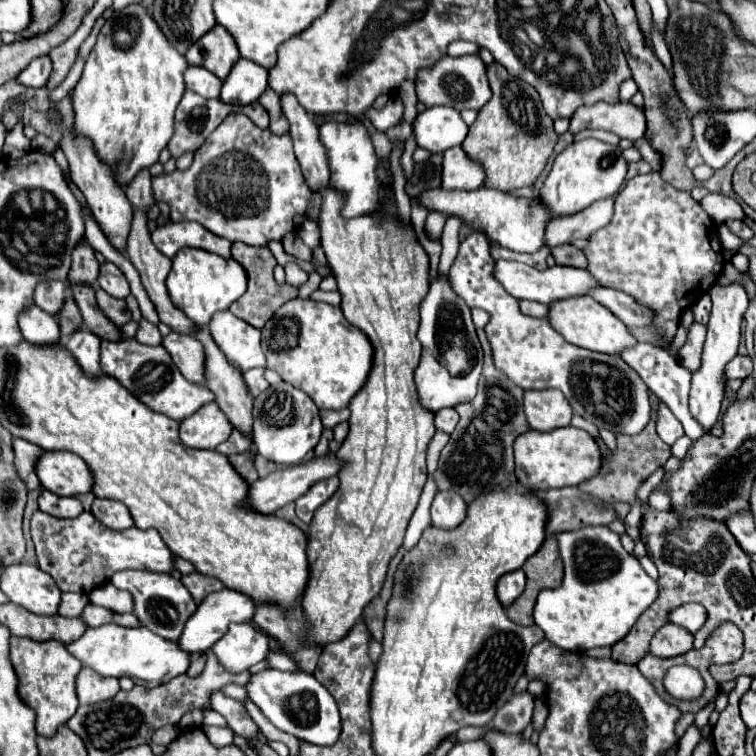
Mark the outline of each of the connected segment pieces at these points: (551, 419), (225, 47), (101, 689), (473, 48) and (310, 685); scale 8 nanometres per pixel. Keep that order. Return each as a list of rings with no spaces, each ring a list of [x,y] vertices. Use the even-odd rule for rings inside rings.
[[[527,390],[525,392],[525,416],[531,428],[549,432],[571,422],[571,406],[559,390]]]
[[[217,24],[187,50],[185,58],[189,66],[211,70],[211,74],[217,74],[219,80],[225,80],[235,62],[239,60],[239,50],[231,34]]]
[[[81,668],[77,676],[77,698],[79,704],[95,704],[113,698],[119,692],[117,678],[105,678],[95,674],[91,668]]]
[[[455,41],[447,49],[447,54],[452,57],[459,57],[466,54],[478,54],[480,47],[472,42]]]
[[[265,670],[265,672],[253,674],[245,688],[247,688],[249,700],[253,700],[279,730],[317,746],[331,746],[333,742],[337,742],[341,732],[337,704],[333,696],[327,692],[327,688],[319,684],[311,674]]]

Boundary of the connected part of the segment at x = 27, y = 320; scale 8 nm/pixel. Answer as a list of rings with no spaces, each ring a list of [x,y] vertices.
[[[31,306],[19,316],[19,328],[21,328],[23,338],[33,346],[61,344],[57,320],[51,314],[39,310],[37,306]]]

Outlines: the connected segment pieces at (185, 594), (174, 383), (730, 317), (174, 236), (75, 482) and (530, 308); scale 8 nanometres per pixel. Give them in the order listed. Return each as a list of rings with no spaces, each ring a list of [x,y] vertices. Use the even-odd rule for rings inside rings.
[[[125,570],[125,572],[117,572],[111,578],[111,584],[115,584],[119,590],[127,590],[133,596],[133,614],[139,618],[141,626],[149,628],[151,632],[167,640],[179,640],[183,632],[183,624],[197,608],[189,590],[181,584],[181,580],[173,578],[171,574]]]
[[[127,338],[121,342],[103,340],[101,342],[101,370],[103,374],[121,382],[147,408],[159,414],[165,414],[177,422],[191,416],[203,404],[213,402],[211,390],[207,390],[205,386],[187,382],[183,374],[179,372],[179,368],[173,364],[167,350],[163,350],[163,346],[147,346],[147,344],[137,342],[135,338]]]
[[[713,284],[709,294],[713,300],[713,312],[707,322],[707,340],[705,340],[703,354],[701,354],[701,366],[697,372],[693,372],[691,394],[689,394],[689,410],[701,422],[701,426],[705,430],[711,430],[717,416],[719,416],[721,400],[725,396],[725,386],[727,386],[725,366],[731,358],[737,356],[739,338],[741,338],[741,322],[743,322],[743,314],[747,310],[747,304],[749,304],[747,292],[741,284],[729,284],[729,286]]]
[[[169,222],[153,232],[153,242],[155,248],[159,248],[167,258],[173,258],[181,248],[187,246],[215,252],[223,258],[231,256],[231,242],[209,234],[199,222]]]
[[[45,452],[37,462],[37,476],[45,490],[59,496],[93,492],[91,468],[71,452]]]
[[[519,302],[521,312],[527,316],[535,316],[535,318],[543,318],[549,314],[549,306],[541,304],[541,302]]]

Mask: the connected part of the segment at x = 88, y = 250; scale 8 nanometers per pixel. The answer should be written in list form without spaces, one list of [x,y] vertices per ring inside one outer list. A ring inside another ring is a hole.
[[[83,240],[81,244],[77,244],[77,248],[73,252],[73,264],[71,264],[67,282],[93,286],[97,282],[97,276],[99,276],[99,264],[95,260],[93,248]]]

